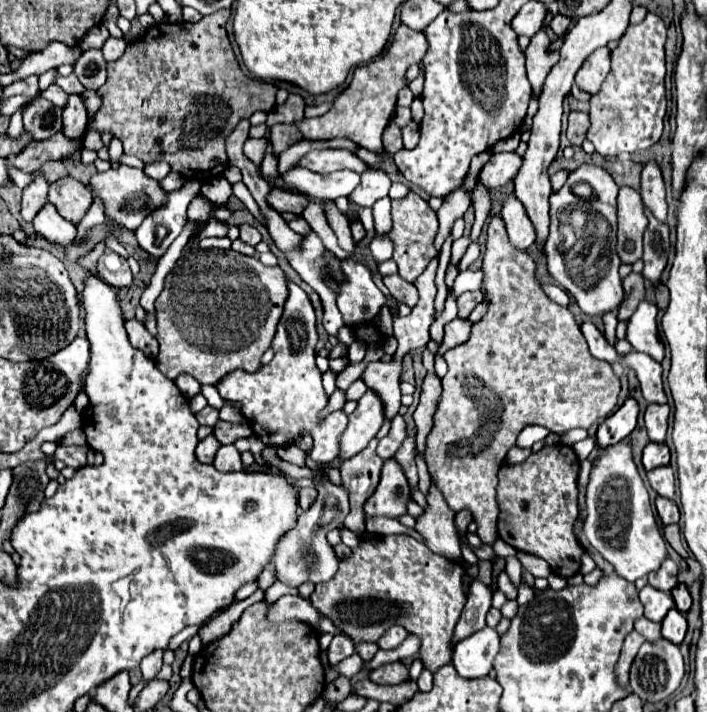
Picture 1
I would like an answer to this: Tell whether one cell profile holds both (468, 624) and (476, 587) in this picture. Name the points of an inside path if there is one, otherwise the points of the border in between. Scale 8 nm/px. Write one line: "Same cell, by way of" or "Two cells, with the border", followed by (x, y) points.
Same cell, by way of (474, 606)

